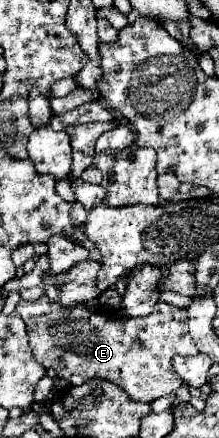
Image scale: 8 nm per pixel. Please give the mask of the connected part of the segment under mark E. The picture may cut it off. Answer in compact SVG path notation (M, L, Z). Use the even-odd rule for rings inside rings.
M46 297L36 301L20 299L16 311L26 323L34 359L42 367L54 369L56 377L72 385L82 385L84 379L90 377L112 381L134 401L142 403L172 395L182 385L182 379L172 369L174 355L198 353L188 335L186 311L164 301L158 301L154 311L146 317L124 317L110 309L90 311L84 303L62 307L50 303Z

